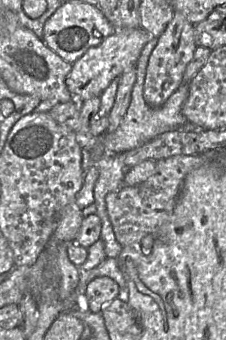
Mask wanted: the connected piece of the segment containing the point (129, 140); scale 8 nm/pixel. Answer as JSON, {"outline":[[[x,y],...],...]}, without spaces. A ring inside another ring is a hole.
{"outline":[[[154,37],[143,48],[136,64],[136,81],[133,86],[132,96],[128,111],[120,126],[111,133],[101,134],[104,154],[123,154],[135,149],[156,136],[175,129],[182,128],[186,123],[186,118],[182,113],[182,107],[188,97],[188,85],[182,83],[181,86],[169,97],[161,107],[154,108],[148,105],[144,99],[144,84],[149,57],[158,43],[158,37]]]}

